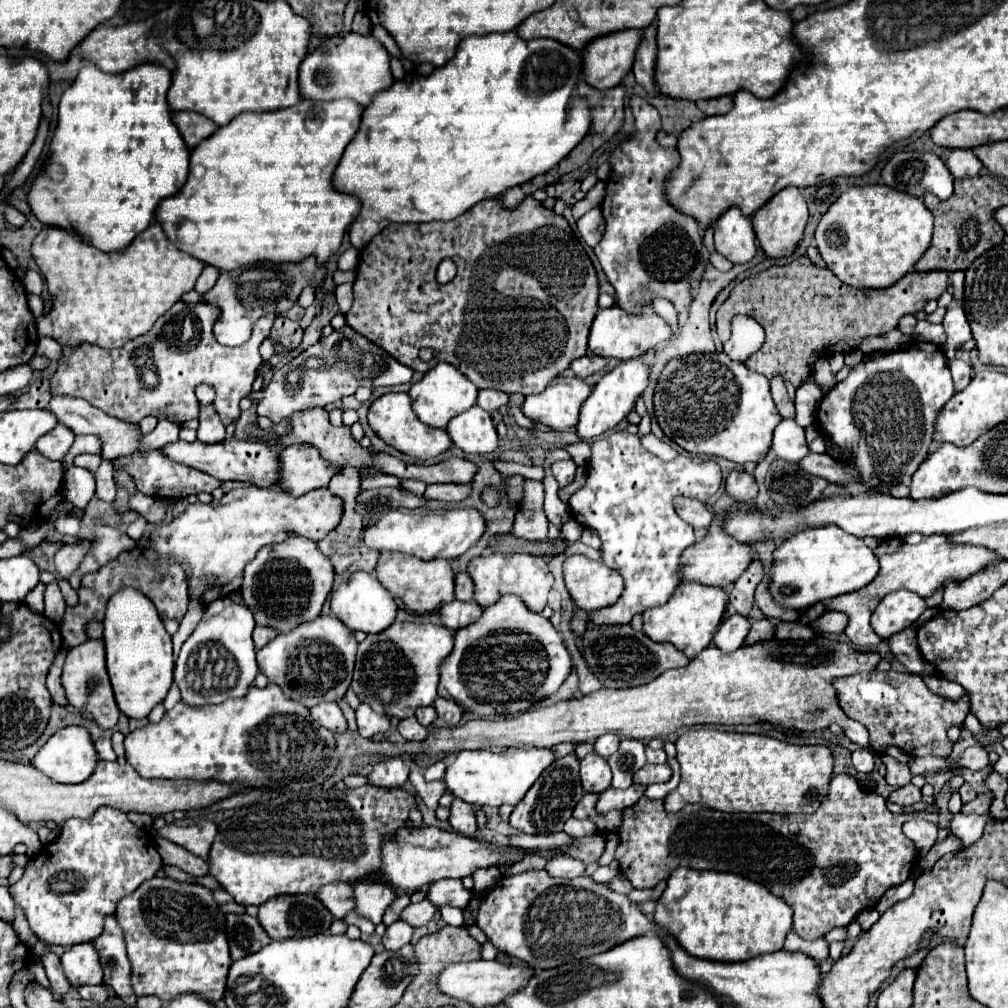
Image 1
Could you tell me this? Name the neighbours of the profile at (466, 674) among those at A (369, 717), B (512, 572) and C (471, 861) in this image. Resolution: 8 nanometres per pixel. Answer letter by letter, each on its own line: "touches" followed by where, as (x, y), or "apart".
A: apart
B: touches (519, 598)
C: apart

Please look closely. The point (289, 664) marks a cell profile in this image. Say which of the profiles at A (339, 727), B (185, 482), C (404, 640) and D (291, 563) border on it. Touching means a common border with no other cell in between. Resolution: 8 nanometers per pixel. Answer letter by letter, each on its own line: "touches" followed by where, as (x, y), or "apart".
A: touches (324, 701)
B: apart
C: touches (354, 666)
D: touches (299, 625)

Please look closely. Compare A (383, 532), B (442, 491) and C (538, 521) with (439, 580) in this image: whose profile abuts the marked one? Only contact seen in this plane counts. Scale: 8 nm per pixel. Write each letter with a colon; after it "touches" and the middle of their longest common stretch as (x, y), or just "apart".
A: touches (414, 555)
B: apart
C: apart

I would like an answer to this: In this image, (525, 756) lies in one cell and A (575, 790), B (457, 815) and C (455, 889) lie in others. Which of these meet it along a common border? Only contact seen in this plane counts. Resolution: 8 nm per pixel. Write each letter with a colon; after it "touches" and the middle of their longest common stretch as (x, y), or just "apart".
A: touches (534, 782)
B: touches (464, 801)
C: apart

